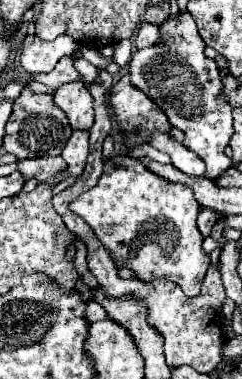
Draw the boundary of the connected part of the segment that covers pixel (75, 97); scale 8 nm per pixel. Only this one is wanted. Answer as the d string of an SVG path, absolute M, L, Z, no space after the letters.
M82 80L62 84L54 92L54 104L66 112L72 128L88 130L92 126L92 122L94 122L92 96Z

